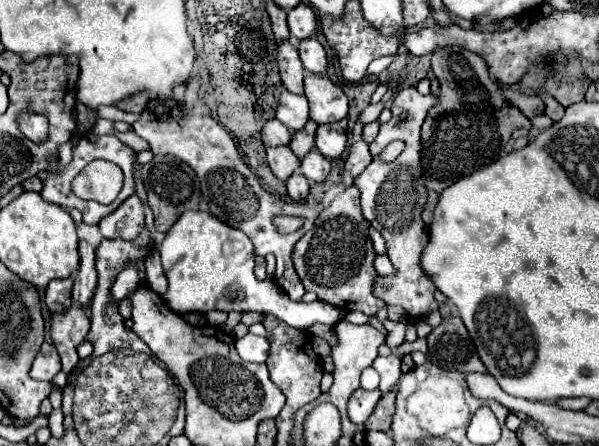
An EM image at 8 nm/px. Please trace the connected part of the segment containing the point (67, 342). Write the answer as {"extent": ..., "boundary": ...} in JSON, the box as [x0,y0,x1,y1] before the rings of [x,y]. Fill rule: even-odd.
{"extent":[50,303,90,373],"boundary":[[[74,303],[70,309],[62,313],[50,315],[50,335],[54,347],[60,353],[64,373],[70,373],[76,367],[78,363],[76,347],[86,339],[88,329],[90,329],[88,311],[80,303]]]}

